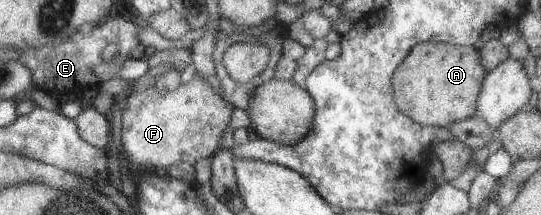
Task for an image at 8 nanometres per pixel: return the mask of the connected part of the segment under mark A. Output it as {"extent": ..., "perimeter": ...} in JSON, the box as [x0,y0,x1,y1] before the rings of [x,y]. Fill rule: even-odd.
{"extent":[391,39,509,128],"perimeter":[[[490,39],[480,54],[472,46],[420,42],[391,76],[394,102],[398,110],[414,122],[429,127],[449,128],[456,121],[477,111],[477,98],[487,71],[509,57],[508,47],[500,39]]]}

